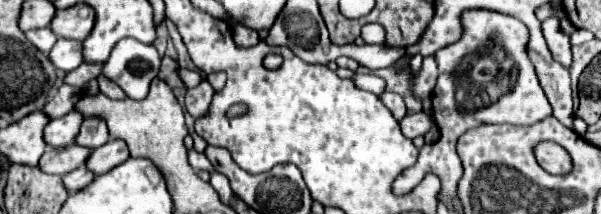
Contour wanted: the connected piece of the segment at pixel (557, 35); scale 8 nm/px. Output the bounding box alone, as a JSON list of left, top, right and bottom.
[542,18,572,68]

